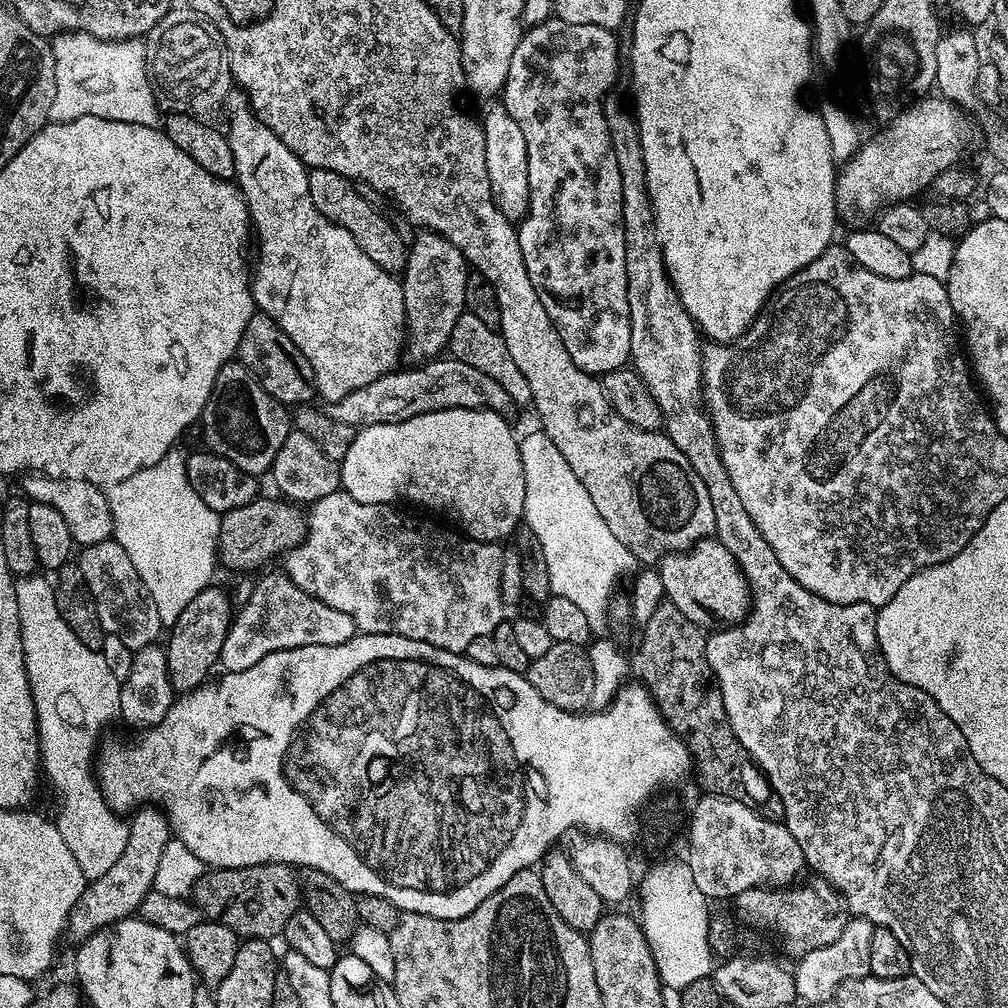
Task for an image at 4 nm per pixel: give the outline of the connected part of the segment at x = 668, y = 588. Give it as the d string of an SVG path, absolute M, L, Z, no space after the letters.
M715 538L700 540L693 548L684 552L672 552L669 556L663 556L658 561L658 571L662 578L662 590L664 591L667 603L678 606L690 622L701 626L716 624L712 626L727 626L738 624L748 615L748 609L752 602L752 594L748 590L748 579L742 574L742 570L736 565L736 559L722 546Z

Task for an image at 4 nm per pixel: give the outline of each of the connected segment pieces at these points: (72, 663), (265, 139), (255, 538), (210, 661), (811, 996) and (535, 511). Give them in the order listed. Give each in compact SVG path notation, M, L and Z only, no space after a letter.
M44 574L21 576L15 581L20 637L26 662L26 674L30 682L32 697L36 703L36 730L40 734L40 763L43 775L48 776L56 796L60 799L60 809L54 815L56 829L62 834L70 854L78 861L85 881L91 882L106 874L116 859L121 857L128 838L129 821L121 813L115 812L106 802L104 791L94 775L94 761L101 743L100 731L120 710L120 693L110 666L106 666L103 655L83 642L81 633L58 610L56 590L53 581Z
M245 110L245 112L234 113L232 125L226 128L226 135L236 167L234 180L240 189L240 193L244 196L244 201L248 204L248 219L254 229L255 243L256 240L260 243L256 248L256 269L253 267L250 272L250 291L253 305L263 315L269 316L283 330L286 338L290 338L290 342L294 342L294 346L298 346L298 350L302 350L302 354L306 354L306 362L310 362L310 366L314 370L314 382L316 383L319 399L322 398L324 402L331 402L338 398L346 398L346 394L350 394L350 390L358 390L358 386L370 386L370 382L382 378L401 363L401 361L399 362L400 356L402 360L402 353L406 348L403 286L401 281L393 273L382 270L382 266L378 266L378 262L366 258L362 246L358 246L358 242L354 242L352 235L342 226L326 219L318 210L318 206L314 206L314 202L310 198L310 186L308 185L309 169L294 155L290 150L290 146L286 146L286 142L282 142L282 138L278 138L278 134L274 134L274 130L270 130L256 117L255 112Z
M257 498L252 500L246 506L238 506L234 510L223 513L220 517L220 541L216 547L218 560L221 565L224 564L236 574L244 574L247 568L256 568L259 564L264 564L267 560L281 557L289 548L296 548L308 537L308 518L305 509L295 502L289 502L284 498L275 498L276 500L263 500Z
M209 586L203 588L201 592L186 606L186 610L182 610L182 614L178 614L178 618L170 625L172 632L168 636L168 644L166 643L166 651L164 657L168 663L168 678L172 682L173 693L187 694L200 687L209 679L208 671L214 669L220 663L220 651L222 650L222 642L226 642L226 634L228 627L232 625L234 619L234 604L222 589L217 586Z
M852 916L846 922L842 934L838 934L835 942L830 942L830 946L822 946L818 950L810 950L805 956L799 957L795 961L794 975L796 977L796 994L802 1001L808 1004L824 1004L833 999L836 994L836 987L847 980L856 980L859 976L867 976L870 973L870 934L873 925L861 916Z
M543 430L535 431L519 441L526 478L523 523L535 534L539 555L546 558L552 595L575 603L584 611L593 635L600 636L610 624L616 581L628 571L631 573L638 561L631 550L614 538L590 494L586 494L586 486L578 482L566 458L558 454L558 446L550 442Z

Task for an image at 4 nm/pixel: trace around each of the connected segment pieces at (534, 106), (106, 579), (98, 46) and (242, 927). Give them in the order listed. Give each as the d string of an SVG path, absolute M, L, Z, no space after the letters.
M557 18L545 20L539 25L537 32L540 32L536 36L537 42L540 43L537 48L534 37L528 34L521 35L518 46L514 50L514 58L510 58L510 74L506 74L502 93L504 109L508 111L510 118L514 118L514 122L518 122L518 126L522 126L522 135L526 137L528 213L523 220L519 221L516 230L518 246L522 246L526 274L530 274L530 282L534 290L538 290L538 298L542 306L546 306L546 314L550 314L550 322L554 322L562 338L562 346L566 346L566 354L574 358L574 366L600 378L605 372L624 368L629 363L632 354L630 350L630 302L626 298L628 275L626 274L626 234L622 218L622 170L618 170L618 158L614 156L614 146L610 140L610 126L604 117L604 104L602 103L609 95L607 92L615 86L616 75L620 72L620 44L616 41L615 31L598 25L571 25L570 22Z
M113 538L89 544L81 552L84 553L78 556L78 563L82 578L96 604L98 622L105 633L122 638L122 642L126 642L126 646L133 650L149 648L157 643L162 631L158 606L154 606L154 598L144 591L138 570L134 570L134 562L130 562L126 550L122 550L122 546Z
M77 30L62 32L58 36L51 37L52 53L56 59L56 93L54 102L50 106L49 121L53 124L61 124L62 122L74 122L74 118L106 116L119 117L131 124L155 125L157 123L156 96L152 93L154 84L150 79L150 56L140 56L140 45L144 40L140 38L103 40L98 37L88 40L90 35Z
M255 864L241 868L218 868L205 871L190 893L201 917L222 921L241 938L271 941L283 933L286 922L301 911L300 878L290 864Z

